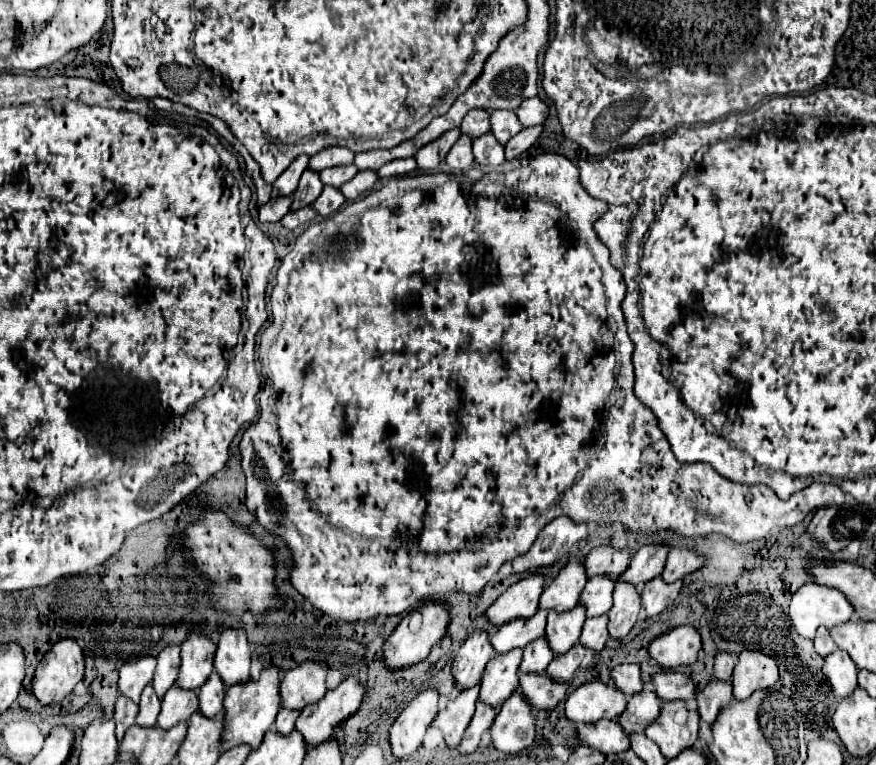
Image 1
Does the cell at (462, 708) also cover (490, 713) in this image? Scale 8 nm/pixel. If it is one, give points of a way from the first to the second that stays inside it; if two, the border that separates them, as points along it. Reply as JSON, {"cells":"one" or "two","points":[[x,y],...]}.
{"cells":"two","points":[[457,749],[475,714],[478,700]]}

